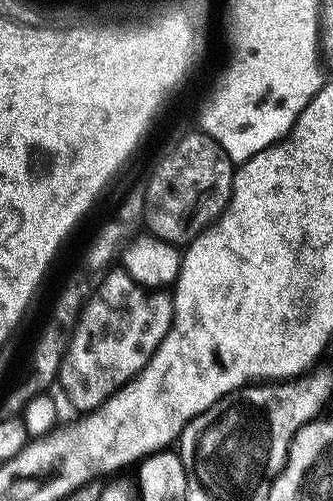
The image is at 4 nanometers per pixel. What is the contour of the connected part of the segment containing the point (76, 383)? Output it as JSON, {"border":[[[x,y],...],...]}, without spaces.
{"border":[[[110,270],[85,303],[77,317],[77,327],[69,337],[65,363],[59,373],[59,388],[61,384],[70,406],[78,408],[81,414],[91,412],[107,402],[107,398],[111,398],[111,394],[119,391],[128,380],[134,380],[155,354],[159,342],[163,342],[172,321],[173,298],[168,291],[142,288],[123,270]]]}

